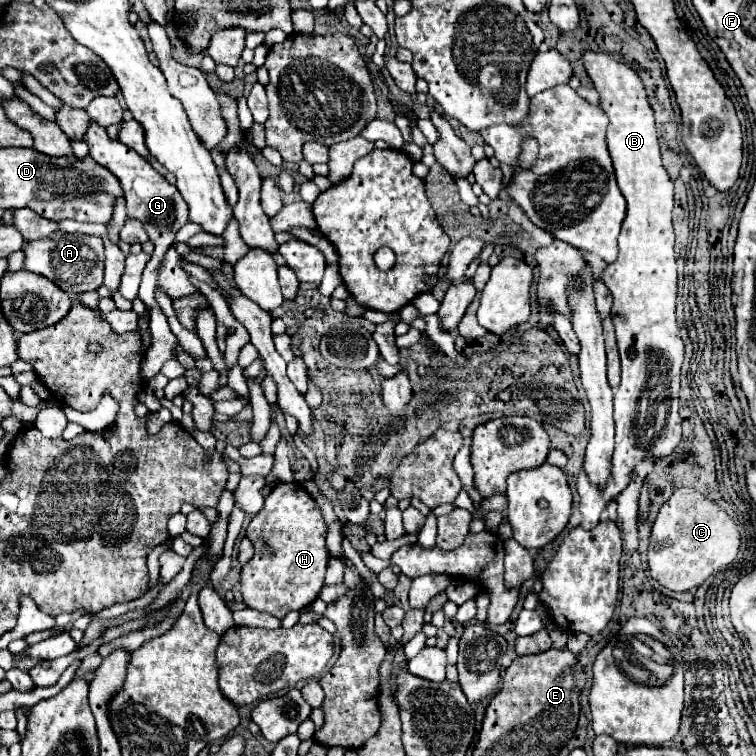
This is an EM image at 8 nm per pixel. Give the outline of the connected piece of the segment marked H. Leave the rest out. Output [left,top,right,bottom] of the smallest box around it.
[242,483,328,619]

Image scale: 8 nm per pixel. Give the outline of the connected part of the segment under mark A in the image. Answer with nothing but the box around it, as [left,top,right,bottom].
[24,233,104,295]

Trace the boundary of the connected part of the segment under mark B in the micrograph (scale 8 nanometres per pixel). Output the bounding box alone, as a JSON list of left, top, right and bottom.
[576,53,684,529]

